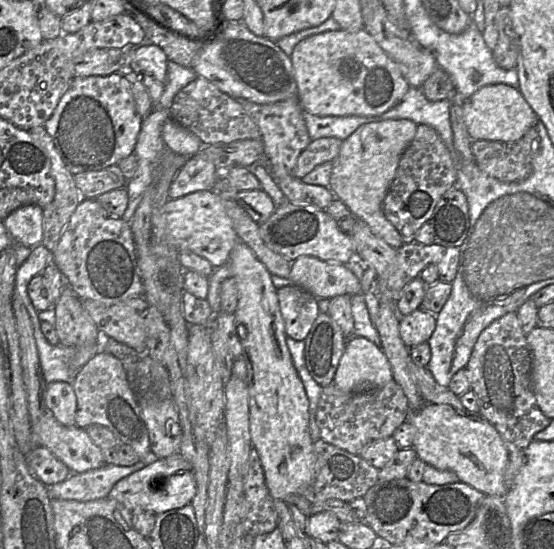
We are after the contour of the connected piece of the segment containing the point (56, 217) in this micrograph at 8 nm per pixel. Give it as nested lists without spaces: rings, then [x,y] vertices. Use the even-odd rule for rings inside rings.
[[[44,126],[28,130],[46,150],[51,162],[51,174],[55,181],[55,195],[51,203],[43,207],[42,244],[52,253],[75,209],[82,202],[82,195],[74,176],[66,168],[54,142]]]

